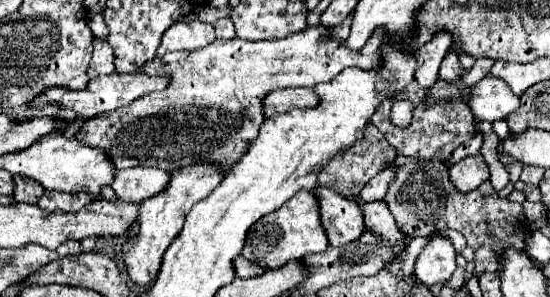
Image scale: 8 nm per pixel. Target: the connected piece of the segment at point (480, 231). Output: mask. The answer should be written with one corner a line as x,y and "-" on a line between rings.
398,156
392,164
396,164
398,174
384,200
392,210
396,224
404,228
406,234
426,236
430,232
446,230
446,228
462,232
466,236
468,246
474,248
476,252
476,260
474,260
476,276
498,270
496,258
500,258
500,250
504,250
504,246
524,248
528,226
522,204
512,202
508,198
500,198
498,192
492,188
490,180
482,182
476,190
462,194
448,182
448,168
444,166
442,160
414,162
414,158

